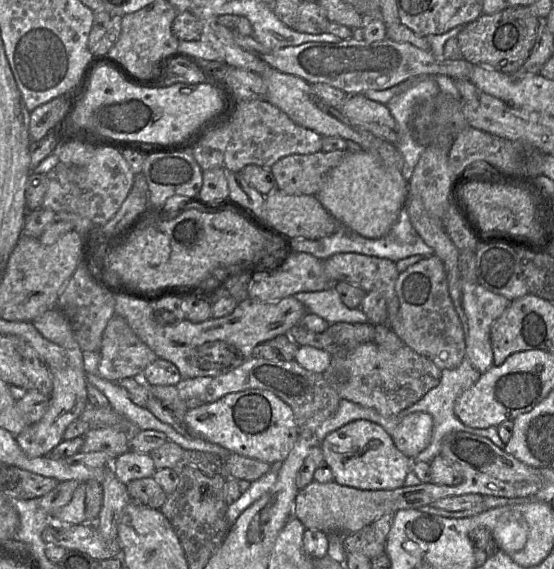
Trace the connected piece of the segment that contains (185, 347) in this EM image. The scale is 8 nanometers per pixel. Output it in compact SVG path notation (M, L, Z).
M114 293L115 315L122 317L134 333L158 358L174 364L181 378L216 377L226 374L253 357L254 348L267 340L285 335L298 325L309 310L293 296L277 302L247 298L239 302L234 311L221 318L193 323L187 319L159 325L153 321L152 303Z

